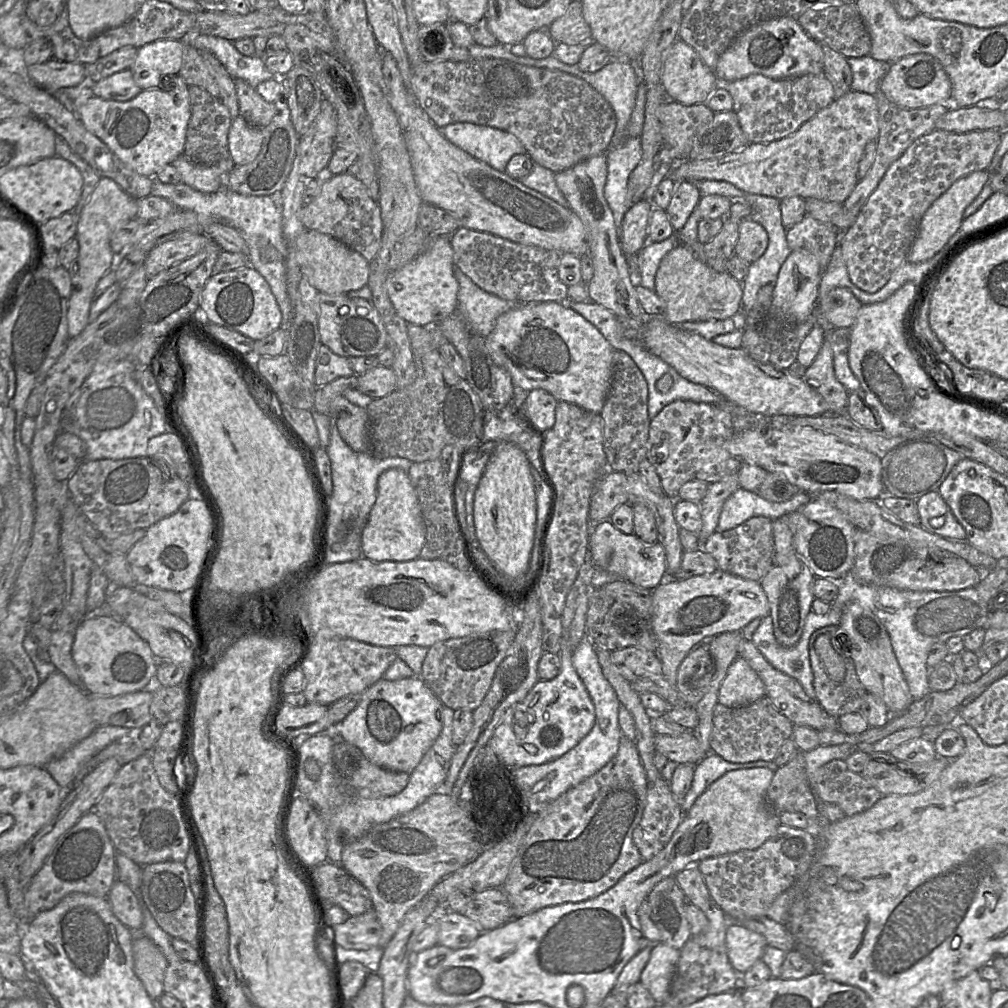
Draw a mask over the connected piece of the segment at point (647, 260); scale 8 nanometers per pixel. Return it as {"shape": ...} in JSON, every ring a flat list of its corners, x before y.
{"shape":[[674,232,661,242,648,242,637,254,637,266,643,287,655,291,656,273,664,256,679,245,678,234]]}

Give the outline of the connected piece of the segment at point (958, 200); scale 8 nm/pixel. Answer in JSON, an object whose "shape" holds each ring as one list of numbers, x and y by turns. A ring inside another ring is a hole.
{"shape":[[982,170,960,178,932,203,919,222,917,236,906,261,921,263,931,259,943,249,950,238,959,232,965,209,980,194,984,185,989,183,989,174,989,171]]}

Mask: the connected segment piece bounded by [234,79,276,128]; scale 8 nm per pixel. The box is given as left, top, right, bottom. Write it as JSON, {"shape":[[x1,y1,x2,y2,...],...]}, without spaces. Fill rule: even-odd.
{"shape":[[234,79,234,81,240,116,254,127,268,126,276,113,275,104,264,100,256,88,244,80]]}

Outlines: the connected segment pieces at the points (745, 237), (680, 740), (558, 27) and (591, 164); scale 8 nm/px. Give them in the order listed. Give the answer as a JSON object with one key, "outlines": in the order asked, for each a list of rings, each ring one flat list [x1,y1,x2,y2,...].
{"outlines":[[[743,219,739,223,734,255,750,265,764,254,767,246,768,236,760,224,751,219]],[[687,731,678,737,656,734,655,749,678,764,697,764,708,753,692,731]],[[572,1,566,12,547,29,557,44,587,46,592,43,591,29,582,14,582,3]],[[604,154,585,159,555,174,558,189,586,229,589,254,594,265,593,278,587,284,589,300,613,312,632,330,634,337,637,337,640,327,647,322,650,315,642,308,630,280,627,257,621,249,613,214,604,197,606,180,607,160]]]}

